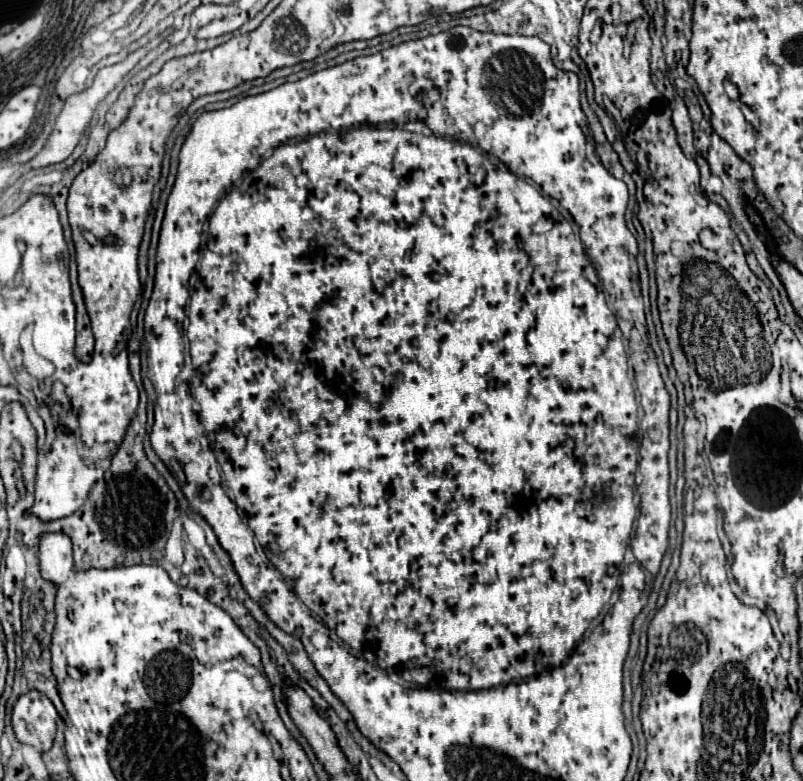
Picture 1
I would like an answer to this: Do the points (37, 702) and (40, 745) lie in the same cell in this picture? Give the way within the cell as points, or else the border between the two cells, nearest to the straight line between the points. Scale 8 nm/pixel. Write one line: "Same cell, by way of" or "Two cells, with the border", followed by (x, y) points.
Same cell, by way of (37, 743)

